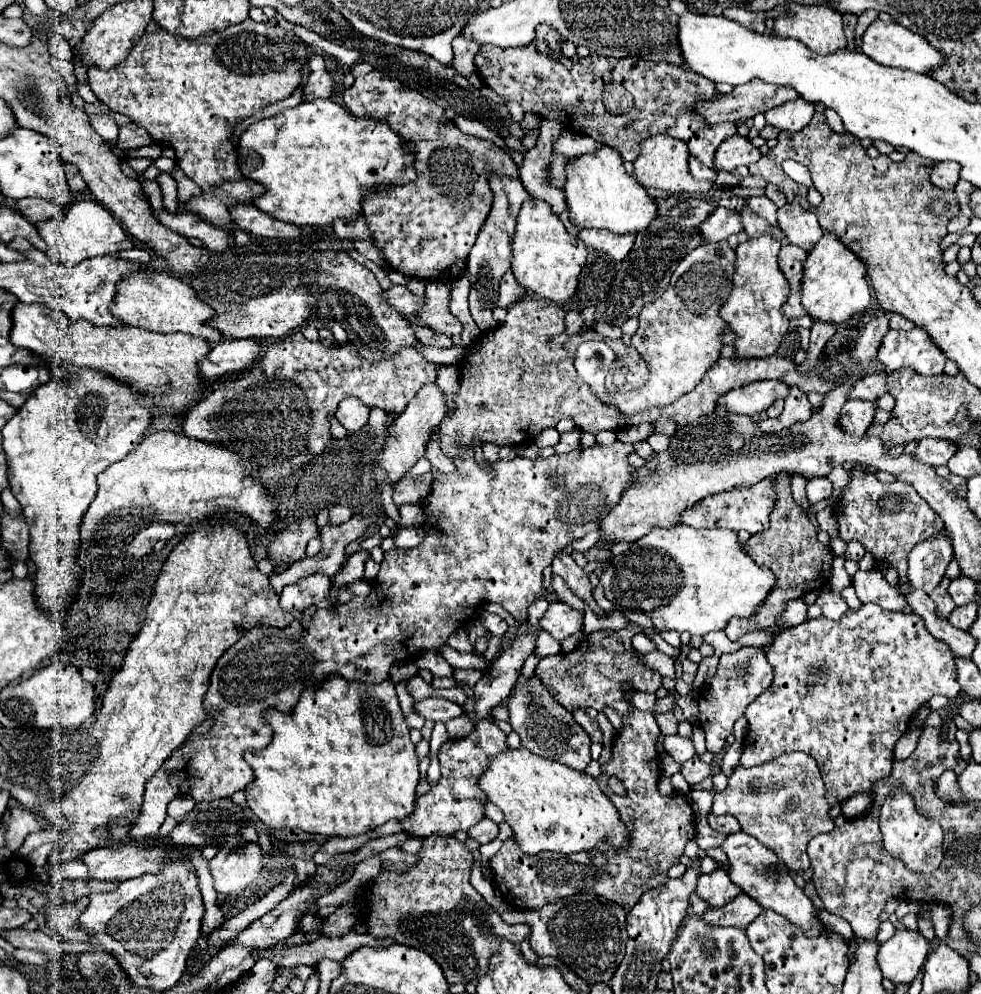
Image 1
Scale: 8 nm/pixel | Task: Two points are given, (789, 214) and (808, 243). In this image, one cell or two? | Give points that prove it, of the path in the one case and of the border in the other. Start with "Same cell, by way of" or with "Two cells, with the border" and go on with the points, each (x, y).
Same cell, by way of (802, 226)

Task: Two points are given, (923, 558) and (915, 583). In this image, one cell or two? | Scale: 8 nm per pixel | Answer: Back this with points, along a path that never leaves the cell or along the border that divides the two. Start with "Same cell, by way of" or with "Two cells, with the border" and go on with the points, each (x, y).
Same cell, by way of (916, 567)

